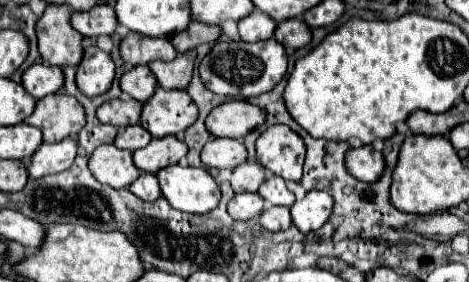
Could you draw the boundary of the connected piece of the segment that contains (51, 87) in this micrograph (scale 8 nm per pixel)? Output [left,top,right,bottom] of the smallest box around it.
[21,64,63,98]

